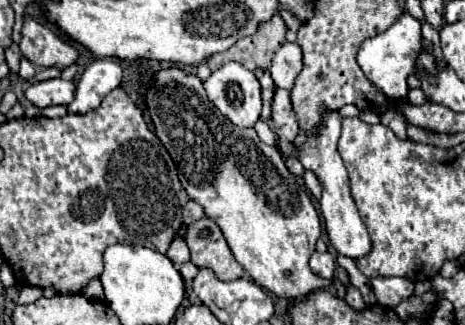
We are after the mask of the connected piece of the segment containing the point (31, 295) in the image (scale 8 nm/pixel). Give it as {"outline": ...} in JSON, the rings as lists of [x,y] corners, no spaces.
{"outline":[[[23,286],[19,293],[18,304],[26,305],[35,302],[43,296],[43,289],[37,286]]]}

